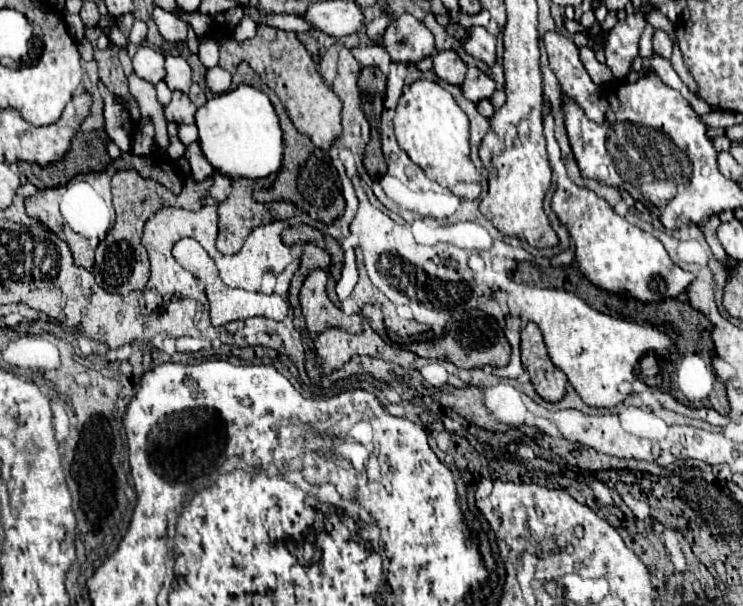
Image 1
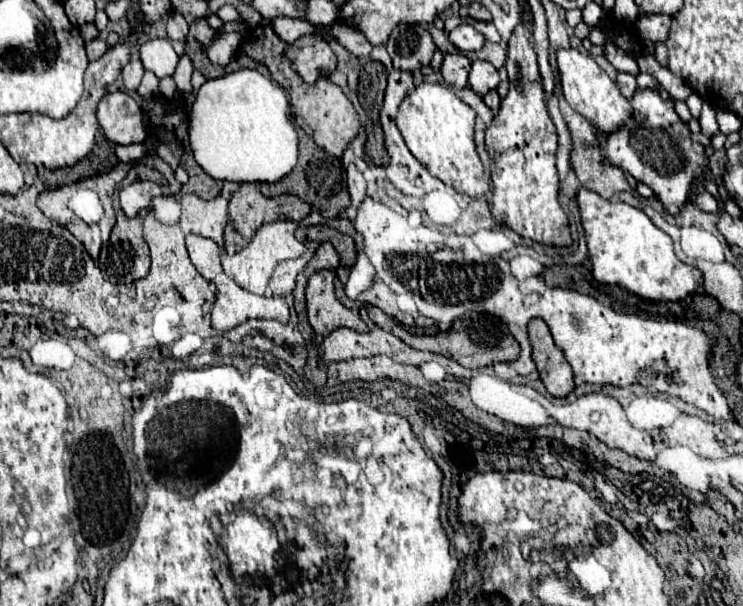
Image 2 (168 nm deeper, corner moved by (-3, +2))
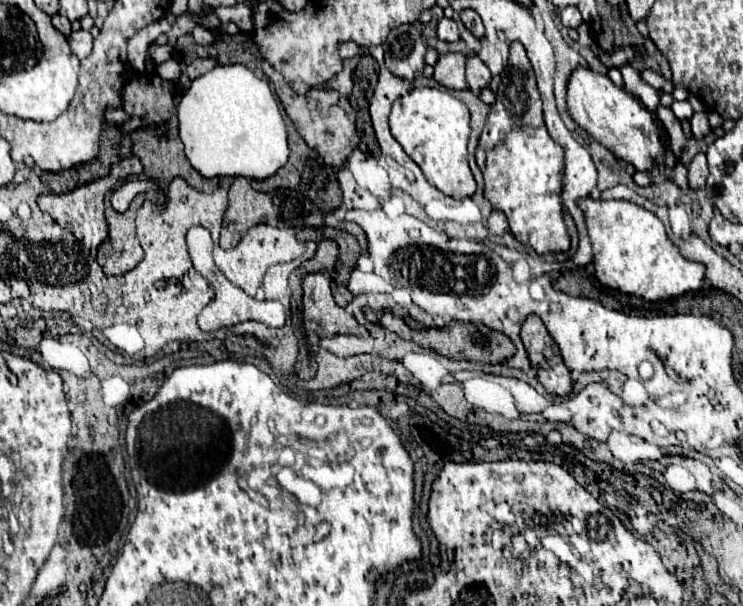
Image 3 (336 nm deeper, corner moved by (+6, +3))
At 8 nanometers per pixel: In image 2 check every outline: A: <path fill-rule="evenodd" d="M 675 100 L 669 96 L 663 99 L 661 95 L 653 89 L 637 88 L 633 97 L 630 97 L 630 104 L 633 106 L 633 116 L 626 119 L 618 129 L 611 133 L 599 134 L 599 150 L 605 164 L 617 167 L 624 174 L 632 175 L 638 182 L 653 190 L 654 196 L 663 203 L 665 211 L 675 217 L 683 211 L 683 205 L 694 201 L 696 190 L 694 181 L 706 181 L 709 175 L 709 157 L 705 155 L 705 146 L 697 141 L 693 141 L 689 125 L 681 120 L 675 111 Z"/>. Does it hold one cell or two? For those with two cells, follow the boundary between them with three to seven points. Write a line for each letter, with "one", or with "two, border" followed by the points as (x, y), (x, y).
A: one

